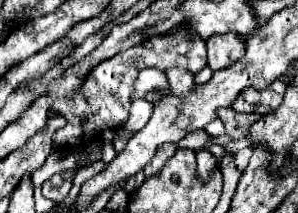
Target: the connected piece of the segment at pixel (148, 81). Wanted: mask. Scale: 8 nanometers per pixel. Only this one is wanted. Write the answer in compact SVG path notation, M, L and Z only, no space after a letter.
M147 68L139 74L137 82L135 82L135 90L131 94L131 100L137 100L137 98L143 98L147 92L151 92L153 88L167 88L167 82L165 82L165 76L163 72L159 72L157 68Z

